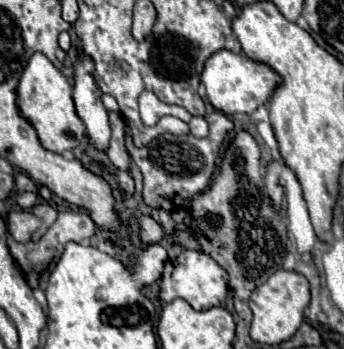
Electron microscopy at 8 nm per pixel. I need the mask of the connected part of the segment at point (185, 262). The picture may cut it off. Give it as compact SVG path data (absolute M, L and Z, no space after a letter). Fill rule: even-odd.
M182 250L172 268L166 268L160 280L160 298L164 302L172 302L174 298L184 298L194 310L208 310L212 306L220 306L228 294L228 274L216 260L198 250ZM170 272L170 274L166 274Z

